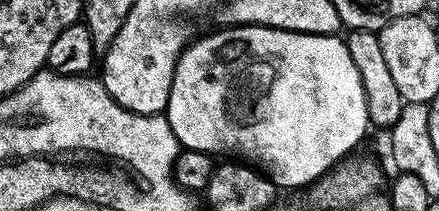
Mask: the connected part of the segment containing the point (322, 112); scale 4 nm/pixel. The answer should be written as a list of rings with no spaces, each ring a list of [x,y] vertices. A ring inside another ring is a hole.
[[[235,25],[227,29],[210,31],[198,37],[196,41],[191,41],[181,52],[173,72],[167,116],[171,131],[177,136],[178,146],[210,155],[226,153],[229,156],[226,158],[240,159],[253,167],[258,165],[266,173],[262,174],[278,190],[279,188],[304,190],[312,185],[314,181],[318,181],[321,176],[328,173],[338,161],[344,161],[350,156],[356,150],[353,148],[364,139],[365,132],[370,132],[371,129],[363,83],[359,79],[359,71],[355,71],[355,63],[351,63],[351,55],[340,36],[324,33],[292,33],[289,29],[272,29],[266,25]]]

